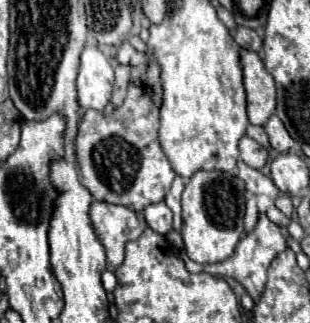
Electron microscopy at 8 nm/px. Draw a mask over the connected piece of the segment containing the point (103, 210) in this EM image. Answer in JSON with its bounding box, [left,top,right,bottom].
[89,200,147,270]

